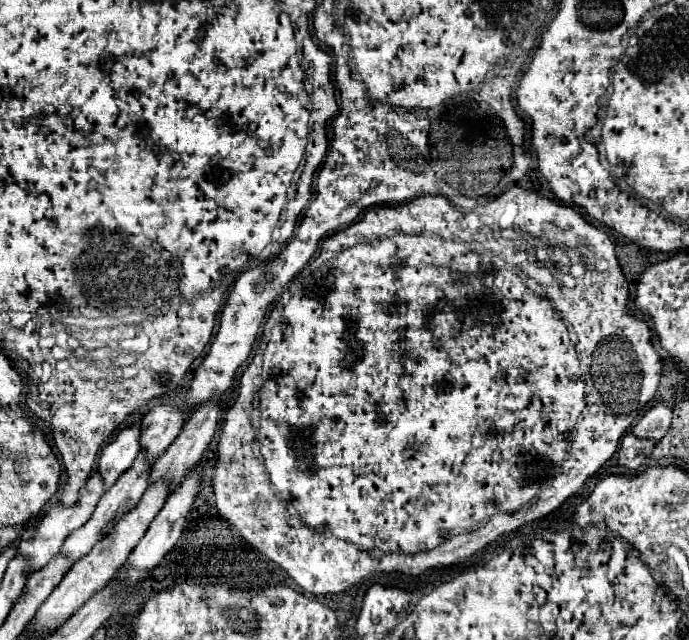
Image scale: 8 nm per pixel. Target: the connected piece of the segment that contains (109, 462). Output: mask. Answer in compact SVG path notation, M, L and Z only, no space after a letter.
M140 423L132 425L130 429L124 429L116 435L116 439L104 447L100 461L98 461L98 473L104 481L104 491L108 491L118 477L128 471L136 459L138 451L138 427Z

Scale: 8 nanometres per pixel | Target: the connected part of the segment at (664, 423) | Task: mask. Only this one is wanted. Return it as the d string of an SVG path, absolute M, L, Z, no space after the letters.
M658 403L646 415L632 427L632 435L638 439L650 439L650 441L660 441L672 421L672 409Z

